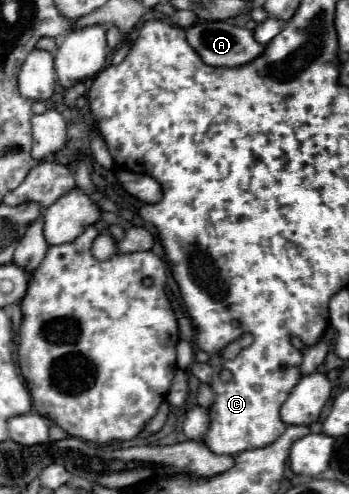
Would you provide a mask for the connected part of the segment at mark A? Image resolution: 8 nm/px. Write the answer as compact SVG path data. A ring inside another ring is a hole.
M197 22L187 30L187 42L209 66L237 68L263 52L251 30L229 22Z

